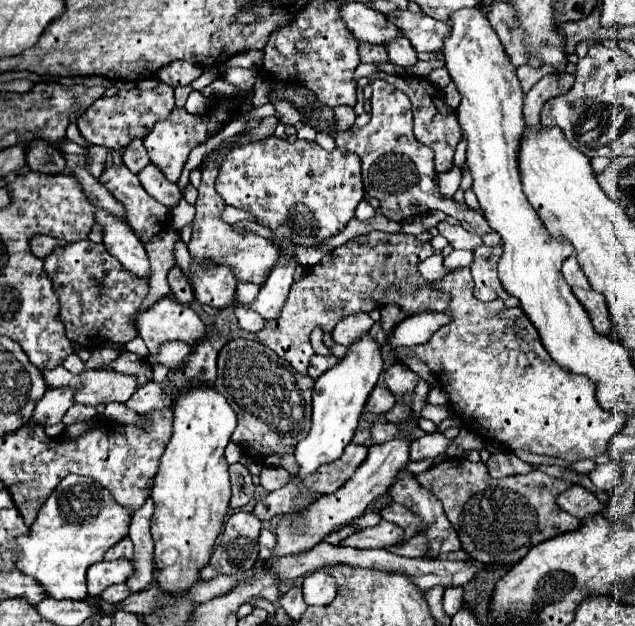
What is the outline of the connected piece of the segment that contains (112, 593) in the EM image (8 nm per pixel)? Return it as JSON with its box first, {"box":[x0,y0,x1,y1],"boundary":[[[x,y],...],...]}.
{"box":[100,584,130,604],"boundary":[[[126,584],[108,586],[108,588],[100,594],[100,598],[102,598],[104,602],[108,602],[108,604],[118,604],[118,602],[126,600],[128,596],[130,596],[130,592],[128,592],[128,586],[126,586]]]}

